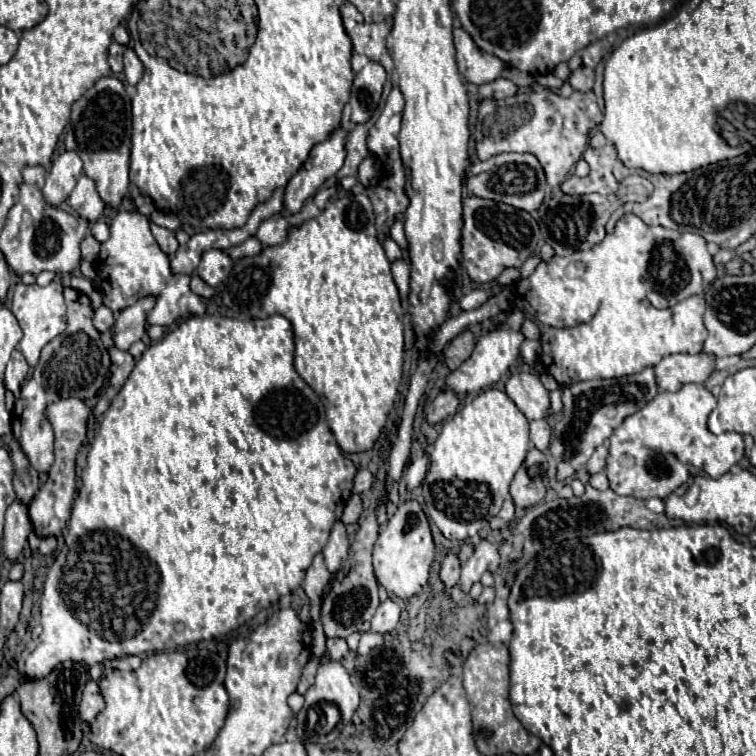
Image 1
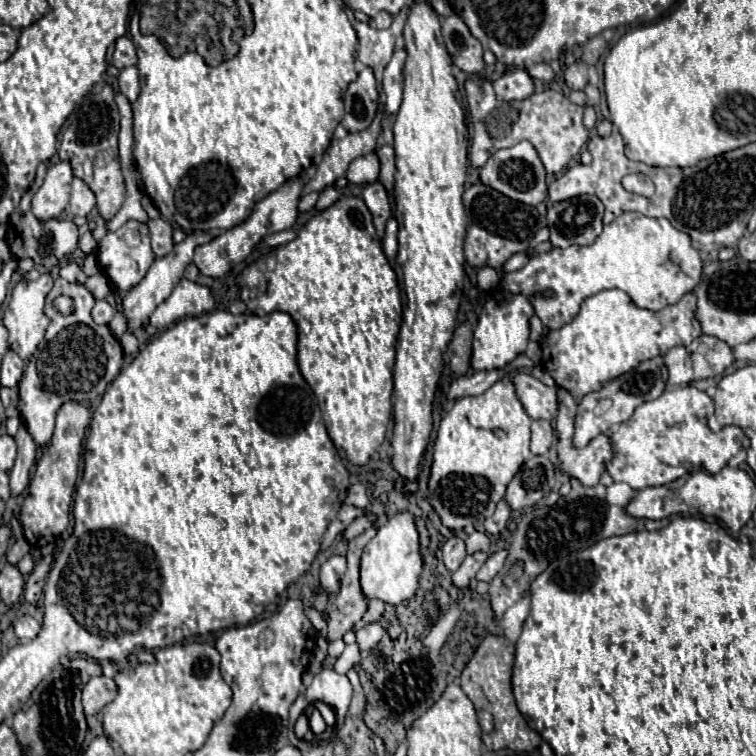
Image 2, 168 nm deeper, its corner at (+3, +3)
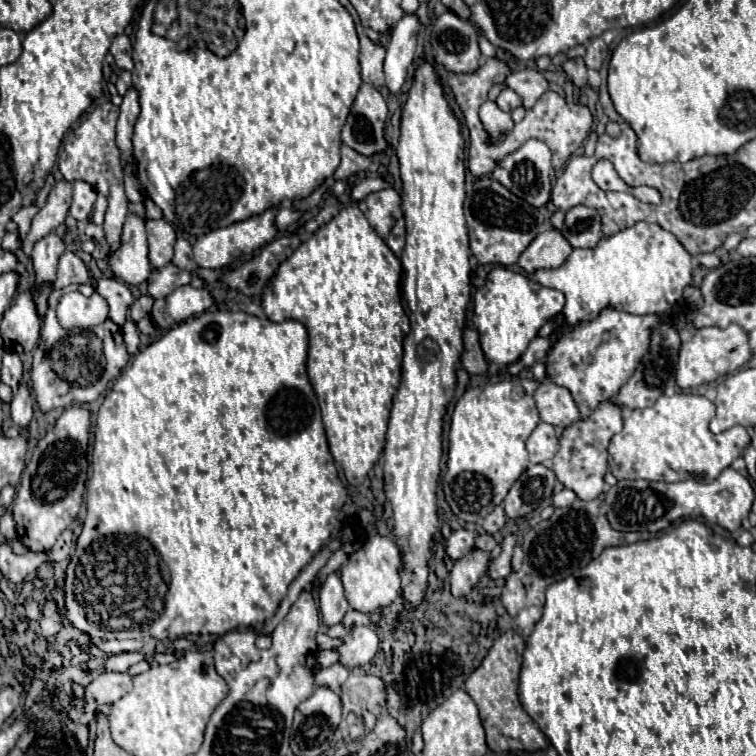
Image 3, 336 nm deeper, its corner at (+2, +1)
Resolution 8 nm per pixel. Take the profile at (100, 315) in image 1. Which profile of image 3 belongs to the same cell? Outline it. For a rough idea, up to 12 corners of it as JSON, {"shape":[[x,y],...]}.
{"shape":[[65,293],[57,305],[63,329],[91,329],[109,315],[99,293]]}

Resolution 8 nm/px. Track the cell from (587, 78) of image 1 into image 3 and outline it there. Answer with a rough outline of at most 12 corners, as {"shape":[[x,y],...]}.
{"shape":[[581,57],[567,59],[563,71],[577,85],[587,85],[587,69]]}

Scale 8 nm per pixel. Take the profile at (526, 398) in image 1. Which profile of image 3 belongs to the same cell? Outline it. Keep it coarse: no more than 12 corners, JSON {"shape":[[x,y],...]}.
{"shape":[[549,379],[535,391],[541,421],[569,427],[581,419],[573,395]]}

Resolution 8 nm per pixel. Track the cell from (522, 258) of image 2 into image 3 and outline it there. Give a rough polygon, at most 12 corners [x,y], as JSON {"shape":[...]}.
{"shape":[[559,229],[539,233],[519,257],[527,273],[563,265],[571,243]]}

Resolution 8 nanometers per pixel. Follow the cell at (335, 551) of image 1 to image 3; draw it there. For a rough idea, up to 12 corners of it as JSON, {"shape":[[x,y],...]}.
{"shape":[[337,573],[321,585],[319,607],[325,627],[337,625],[349,609]]}

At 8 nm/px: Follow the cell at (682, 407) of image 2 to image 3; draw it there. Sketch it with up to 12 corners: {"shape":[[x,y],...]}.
{"shape":[[703,395],[627,411],[609,441],[617,479],[717,479],[751,443],[709,431]]}

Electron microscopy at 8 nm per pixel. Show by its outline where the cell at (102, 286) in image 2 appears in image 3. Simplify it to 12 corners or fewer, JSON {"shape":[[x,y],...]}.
{"shape":[[99,279],[95,289],[109,303],[109,319],[123,327],[135,299],[125,283]]}

